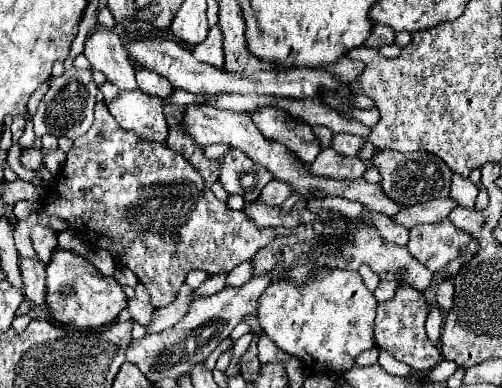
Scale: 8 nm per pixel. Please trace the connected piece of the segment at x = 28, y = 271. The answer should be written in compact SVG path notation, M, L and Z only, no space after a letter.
M29 258L19 260L21 276L25 282L25 298L29 298L37 306L45 306L47 286L45 286L45 266L41 262L33 262Z

